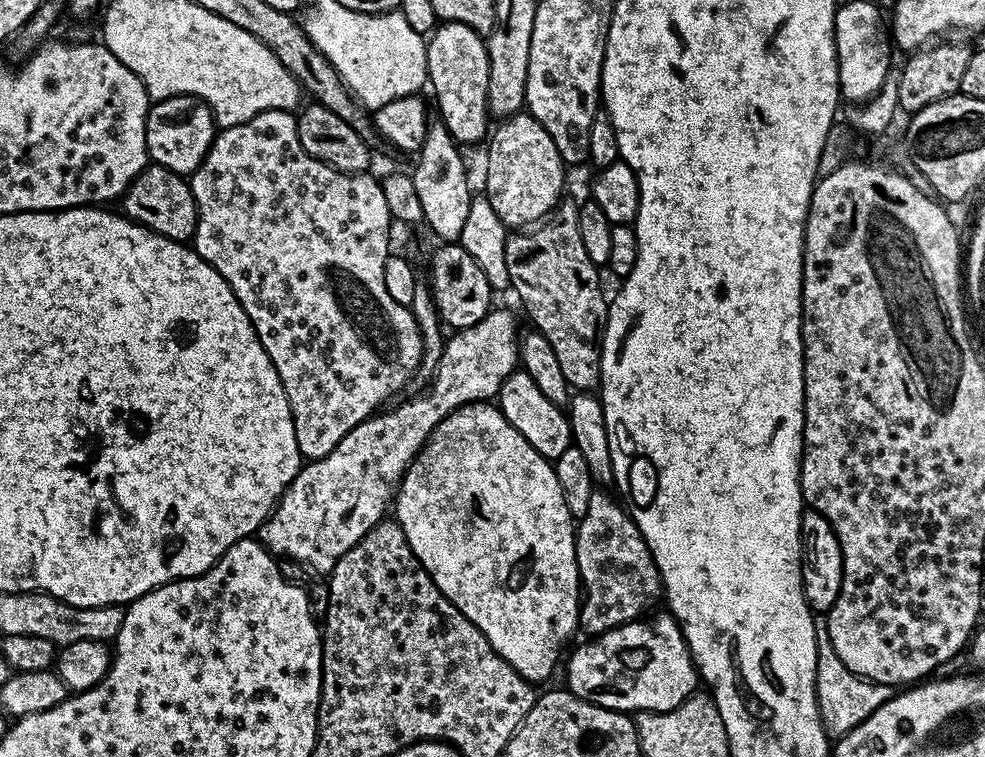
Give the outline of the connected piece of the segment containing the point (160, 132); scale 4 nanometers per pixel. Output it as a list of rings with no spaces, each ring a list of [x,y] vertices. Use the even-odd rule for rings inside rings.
[[[171,96],[168,100],[155,101],[148,109],[148,125],[146,126],[146,142],[149,157],[155,163],[181,174],[191,174],[206,158],[212,148],[218,125],[212,115],[211,108],[196,96]]]

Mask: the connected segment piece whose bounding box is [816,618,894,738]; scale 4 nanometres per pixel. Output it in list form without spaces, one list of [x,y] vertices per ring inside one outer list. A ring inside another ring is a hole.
[[[827,619],[816,620],[816,701],[820,720],[829,737],[839,738],[854,730],[854,726],[866,722],[866,718],[870,718],[870,714],[874,714],[874,710],[878,710],[878,706],[885,704],[893,695],[893,685],[865,680],[864,677],[850,671],[846,662],[838,658],[834,642],[830,642]]]

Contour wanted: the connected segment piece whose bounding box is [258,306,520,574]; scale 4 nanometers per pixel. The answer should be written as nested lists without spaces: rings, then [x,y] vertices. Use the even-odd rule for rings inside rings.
[[[500,306],[493,307],[491,312],[486,314],[486,318],[482,318],[482,322],[478,322],[474,326],[469,328],[462,328],[451,333],[447,337],[444,353],[441,356],[441,360],[437,364],[436,372],[432,376],[430,383],[430,391],[424,390],[419,394],[413,395],[413,400],[408,400],[405,404],[400,404],[396,408],[396,412],[388,412],[385,416],[381,414],[373,414],[368,417],[367,420],[362,421],[358,426],[354,426],[354,430],[350,430],[350,434],[346,434],[346,438],[342,438],[342,442],[338,442],[338,446],[334,446],[334,450],[330,450],[330,454],[326,454],[322,458],[317,460],[309,460],[301,467],[299,474],[294,478],[294,482],[290,482],[290,486],[285,488],[284,493],[276,501],[276,506],[273,508],[272,513],[268,515],[268,519],[264,521],[261,526],[258,539],[273,556],[277,558],[283,558],[283,556],[289,556],[292,560],[297,560],[300,564],[305,564],[308,568],[313,568],[316,572],[324,572],[323,574],[331,574],[336,565],[336,561],[340,560],[344,555],[354,547],[358,541],[360,541],[368,531],[373,528],[374,525],[380,523],[385,519],[387,510],[389,511],[390,505],[394,500],[394,493],[400,483],[401,476],[408,469],[408,465],[412,463],[412,459],[415,458],[416,453],[424,447],[424,443],[428,440],[428,435],[436,429],[438,422],[442,422],[452,413],[454,410],[458,410],[464,404],[474,404],[477,402],[488,402],[493,399],[499,393],[500,388],[504,384],[504,379],[514,371],[517,371],[520,364],[520,341],[518,339],[518,331],[516,332],[516,320],[507,312],[506,309],[500,308]]]

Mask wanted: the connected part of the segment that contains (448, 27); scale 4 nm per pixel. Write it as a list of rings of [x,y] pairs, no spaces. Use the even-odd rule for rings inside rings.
[[[446,20],[437,23],[427,37],[428,84],[436,95],[439,119],[457,145],[476,144],[489,135],[488,87],[490,86],[490,62],[485,37],[462,22]]]

